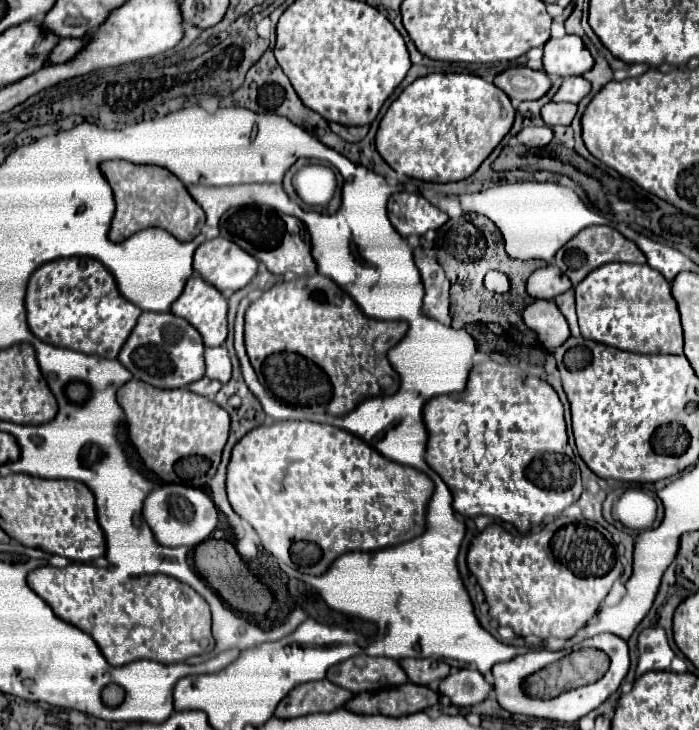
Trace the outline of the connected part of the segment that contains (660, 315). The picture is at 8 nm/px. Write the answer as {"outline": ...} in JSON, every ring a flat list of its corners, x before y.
{"outline":[[604,264,574,286,584,338,636,354,682,354,682,326,670,284,648,264]]}

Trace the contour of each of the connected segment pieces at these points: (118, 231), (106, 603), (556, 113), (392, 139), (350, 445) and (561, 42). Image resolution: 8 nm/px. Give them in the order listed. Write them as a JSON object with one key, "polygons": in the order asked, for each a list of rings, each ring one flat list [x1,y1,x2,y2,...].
{"polygons":[[[106,160,100,164,100,170,108,180,116,200,116,214,110,226,112,242,124,242,126,238,144,228,162,228,178,240,192,240,206,224,204,210,192,200,186,186,166,168,140,166,122,160]],[[72,562,66,568,42,566,32,570,28,586,50,604,58,618,92,636,112,666,124,666,142,658,174,664,214,648,206,600,188,584,166,574,118,578,110,564,100,568]],[[548,102,542,108,542,120,546,126,568,126,576,114,576,104,556,104,556,102]],[[465,72,432,73,414,80,388,108,376,134,380,156,396,172,426,182,458,182,478,170,488,154,500,144,514,122,510,98,494,84]],[[286,420,254,428,232,448,226,492,232,510,256,530,262,546,274,558,290,568,298,564,300,572,318,576,344,552,382,550,420,536,426,526,426,506,434,484,424,472,386,460,368,444,340,428]],[[566,34,564,38,550,38,544,44,544,70,556,76,582,76,594,64,580,36]]]}

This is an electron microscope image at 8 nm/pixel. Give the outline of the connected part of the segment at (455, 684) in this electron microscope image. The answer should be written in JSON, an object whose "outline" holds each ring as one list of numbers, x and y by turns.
{"outline":[[470,668,448,674,438,686,438,694,448,696,456,706,474,706,482,702,490,690,492,686,484,680,484,676]]}

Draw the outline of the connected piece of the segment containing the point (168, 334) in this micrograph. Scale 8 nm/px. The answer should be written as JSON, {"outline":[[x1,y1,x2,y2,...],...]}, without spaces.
{"outline":[[142,312,136,328,120,350,118,360,136,380,156,388,186,388,204,376,204,342,196,328,174,314]]}

